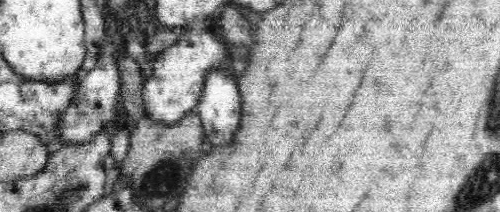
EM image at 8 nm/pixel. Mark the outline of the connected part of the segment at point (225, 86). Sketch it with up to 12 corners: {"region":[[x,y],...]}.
{"region":[[208,72],[195,112],[218,146],[238,130],[236,80]]}

